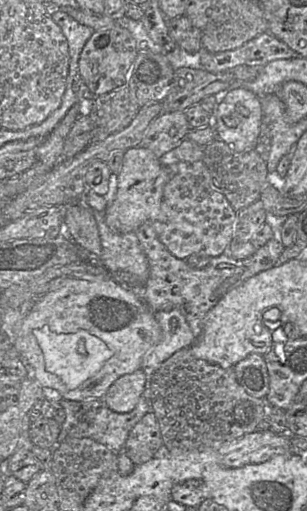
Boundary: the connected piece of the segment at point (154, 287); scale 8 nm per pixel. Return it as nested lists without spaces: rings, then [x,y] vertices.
[[[144,223],[137,230],[140,246],[149,264],[149,276],[142,290],[142,300],[153,311],[160,311],[166,302],[171,302],[185,317],[193,335],[197,338],[203,329],[203,319],[210,309],[231,290],[248,278],[277,265],[285,249],[281,241],[274,238],[246,259],[234,259],[228,253],[212,257],[207,266],[192,268],[184,259],[175,257],[159,240],[152,223]]]

